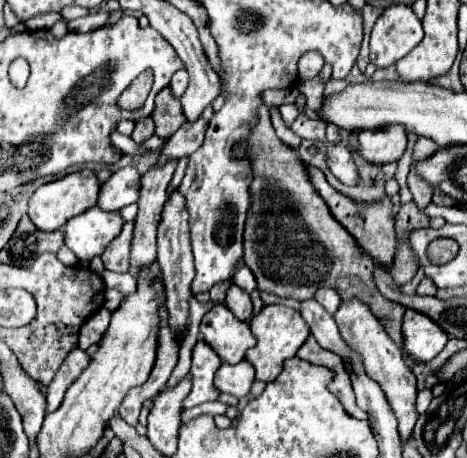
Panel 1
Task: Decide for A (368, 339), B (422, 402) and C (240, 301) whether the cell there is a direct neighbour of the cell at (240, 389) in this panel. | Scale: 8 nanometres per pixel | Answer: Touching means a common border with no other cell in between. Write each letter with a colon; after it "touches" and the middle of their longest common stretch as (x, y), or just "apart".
A: apart
B: apart
C: apart

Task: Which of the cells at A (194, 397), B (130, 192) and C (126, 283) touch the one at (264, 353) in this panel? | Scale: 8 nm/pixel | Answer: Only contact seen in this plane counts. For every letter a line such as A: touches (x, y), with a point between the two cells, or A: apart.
A: apart
B: apart
C: apart

